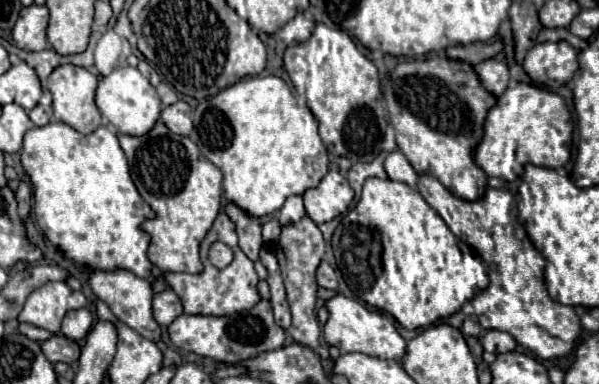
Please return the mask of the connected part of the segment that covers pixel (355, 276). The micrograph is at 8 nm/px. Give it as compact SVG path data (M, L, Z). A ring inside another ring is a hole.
M367 179L363 193L353 211L349 211L331 239L337 267L343 273L347 287L365 303L391 313L401 327L419 329L437 323L461 309L465 301L471 301L489 285L489 277L481 257L463 253L457 239L431 209L425 199L409 185L391 179Z

